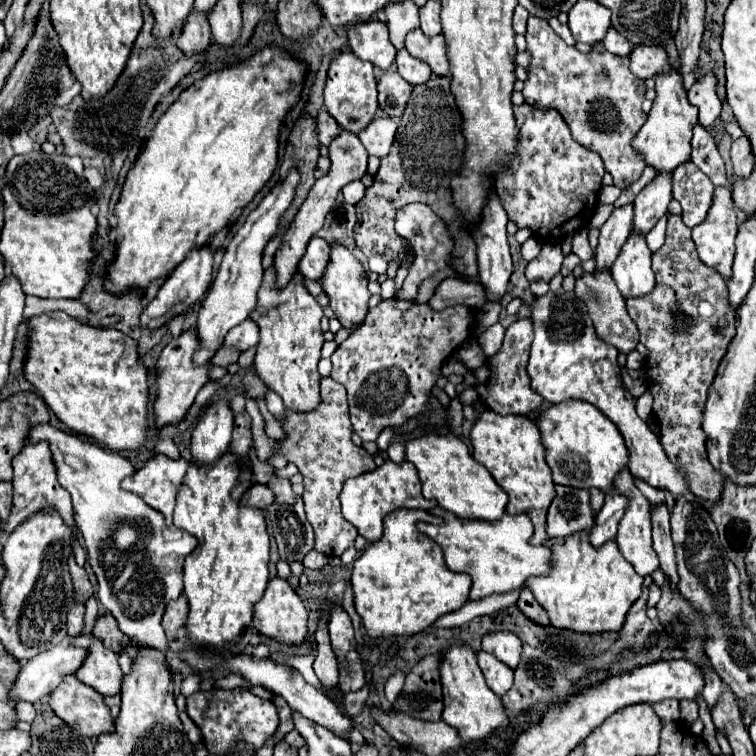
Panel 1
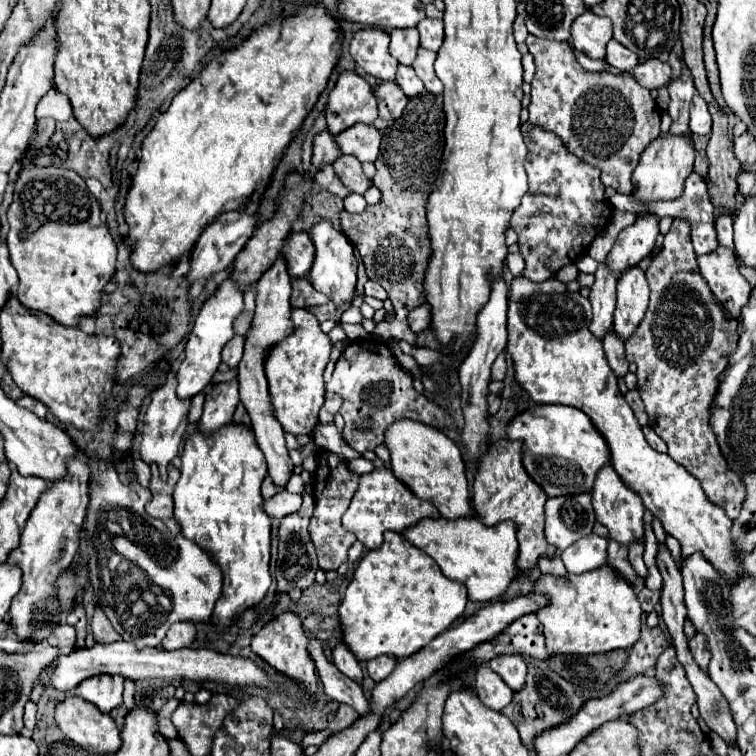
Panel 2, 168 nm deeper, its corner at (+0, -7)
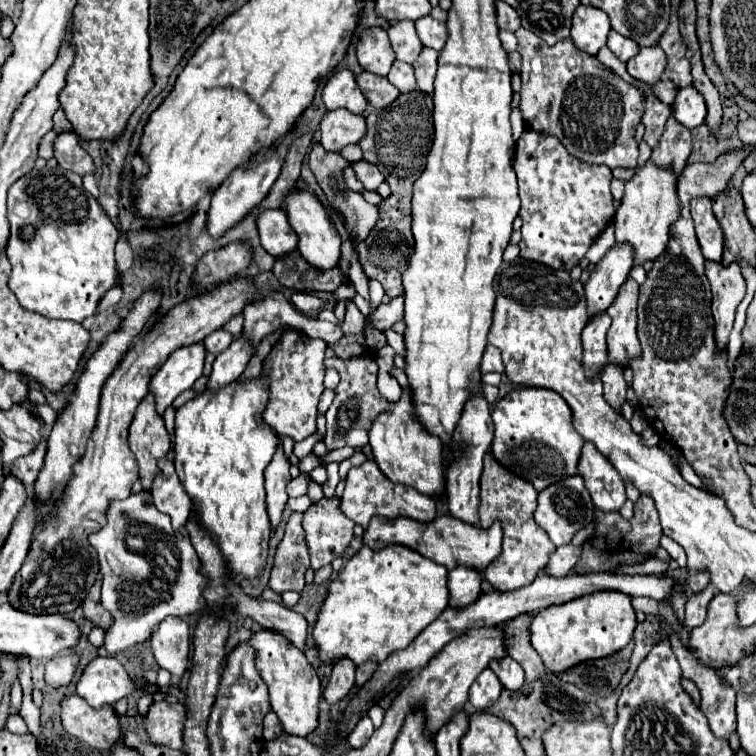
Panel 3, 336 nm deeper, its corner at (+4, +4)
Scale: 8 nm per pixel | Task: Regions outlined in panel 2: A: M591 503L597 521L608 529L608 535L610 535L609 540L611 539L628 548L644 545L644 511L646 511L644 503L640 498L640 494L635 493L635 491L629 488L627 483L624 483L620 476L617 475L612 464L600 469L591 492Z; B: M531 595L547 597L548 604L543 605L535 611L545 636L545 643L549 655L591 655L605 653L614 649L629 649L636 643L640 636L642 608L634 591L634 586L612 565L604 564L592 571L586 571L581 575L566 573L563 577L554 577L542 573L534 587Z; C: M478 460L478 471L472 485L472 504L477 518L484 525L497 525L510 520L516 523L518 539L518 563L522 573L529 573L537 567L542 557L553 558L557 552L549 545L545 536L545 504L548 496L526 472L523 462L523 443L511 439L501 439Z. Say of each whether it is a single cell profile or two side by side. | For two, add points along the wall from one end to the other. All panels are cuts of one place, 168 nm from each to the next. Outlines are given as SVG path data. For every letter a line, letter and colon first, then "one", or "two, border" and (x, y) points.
A: one
B: one
C: one

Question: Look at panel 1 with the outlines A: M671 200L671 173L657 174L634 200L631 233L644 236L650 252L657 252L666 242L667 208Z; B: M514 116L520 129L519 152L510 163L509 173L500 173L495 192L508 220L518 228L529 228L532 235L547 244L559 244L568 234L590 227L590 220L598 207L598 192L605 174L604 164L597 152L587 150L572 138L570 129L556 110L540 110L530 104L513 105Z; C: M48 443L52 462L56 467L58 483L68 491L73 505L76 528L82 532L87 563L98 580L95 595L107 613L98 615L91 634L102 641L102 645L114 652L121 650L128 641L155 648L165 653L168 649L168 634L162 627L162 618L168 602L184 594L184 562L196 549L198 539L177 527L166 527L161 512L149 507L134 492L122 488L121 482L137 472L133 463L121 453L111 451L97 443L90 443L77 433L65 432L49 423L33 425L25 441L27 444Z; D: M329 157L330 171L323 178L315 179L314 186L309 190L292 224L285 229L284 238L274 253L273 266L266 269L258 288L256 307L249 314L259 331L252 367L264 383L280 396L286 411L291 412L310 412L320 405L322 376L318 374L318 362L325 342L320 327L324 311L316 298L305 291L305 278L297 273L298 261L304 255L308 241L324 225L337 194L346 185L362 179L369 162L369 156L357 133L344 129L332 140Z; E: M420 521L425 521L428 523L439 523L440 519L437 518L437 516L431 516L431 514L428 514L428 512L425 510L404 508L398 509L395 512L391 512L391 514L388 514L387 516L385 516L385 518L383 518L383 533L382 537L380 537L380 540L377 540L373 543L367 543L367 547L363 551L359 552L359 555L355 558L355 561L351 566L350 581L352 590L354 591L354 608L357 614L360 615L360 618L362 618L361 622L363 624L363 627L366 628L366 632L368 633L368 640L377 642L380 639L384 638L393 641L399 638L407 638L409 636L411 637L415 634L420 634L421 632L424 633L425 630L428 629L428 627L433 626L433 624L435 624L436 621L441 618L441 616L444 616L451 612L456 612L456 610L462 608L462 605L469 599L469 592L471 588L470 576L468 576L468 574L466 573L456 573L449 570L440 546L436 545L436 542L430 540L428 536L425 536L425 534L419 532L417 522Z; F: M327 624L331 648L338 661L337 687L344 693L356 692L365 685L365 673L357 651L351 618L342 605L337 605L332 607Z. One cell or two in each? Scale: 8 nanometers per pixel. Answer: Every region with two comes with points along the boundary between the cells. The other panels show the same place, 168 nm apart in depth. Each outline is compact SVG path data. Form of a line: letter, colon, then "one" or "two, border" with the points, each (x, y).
A: two, border (666, 215), (654, 225), (645, 236)
B: one
C: two, border (107, 613), (114, 618), (117, 627), (131, 640)
D: two, border (273, 264), (275, 272), (274, 282), (278, 288), (284, 287), (296, 272)
E: one
F: one

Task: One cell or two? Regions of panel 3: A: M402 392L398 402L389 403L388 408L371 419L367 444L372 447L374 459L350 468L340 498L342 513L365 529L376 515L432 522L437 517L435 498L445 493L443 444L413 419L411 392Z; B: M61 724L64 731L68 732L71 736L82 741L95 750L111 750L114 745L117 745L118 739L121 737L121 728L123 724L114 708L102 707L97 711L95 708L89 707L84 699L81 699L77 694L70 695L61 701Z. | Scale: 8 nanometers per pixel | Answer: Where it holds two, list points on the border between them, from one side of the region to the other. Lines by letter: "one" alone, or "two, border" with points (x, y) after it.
A: two, border (374, 459), (373, 461), (376, 466), (389, 480), (411, 485), (434, 499)
B: one

